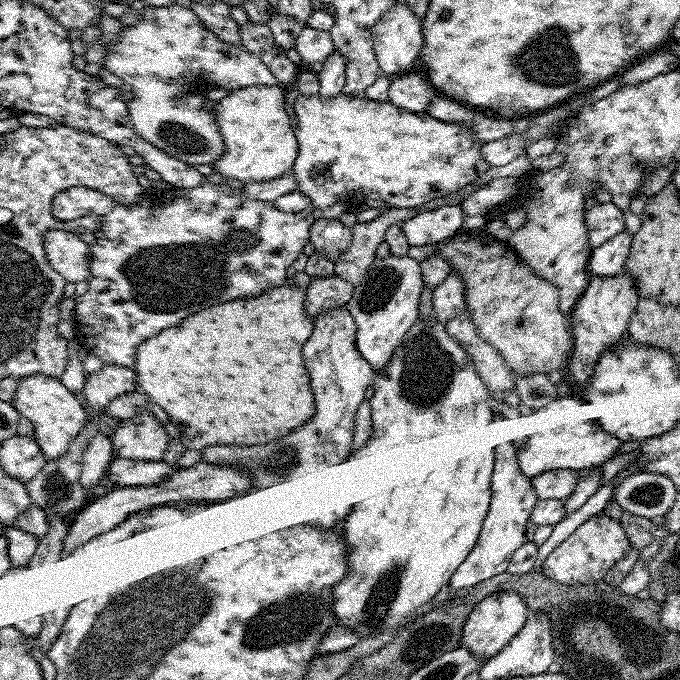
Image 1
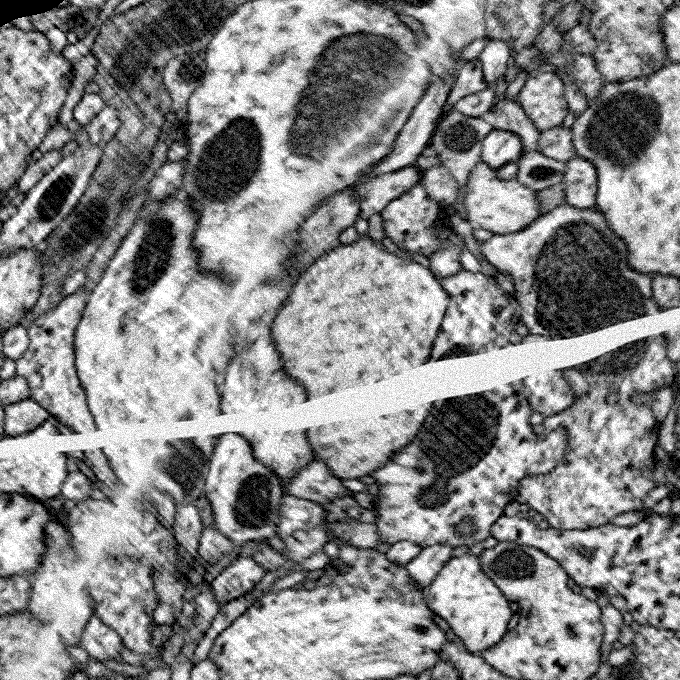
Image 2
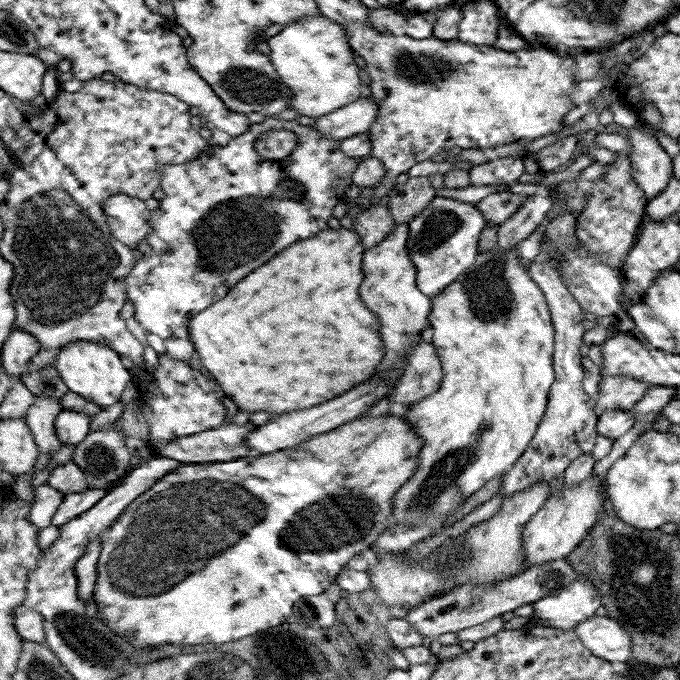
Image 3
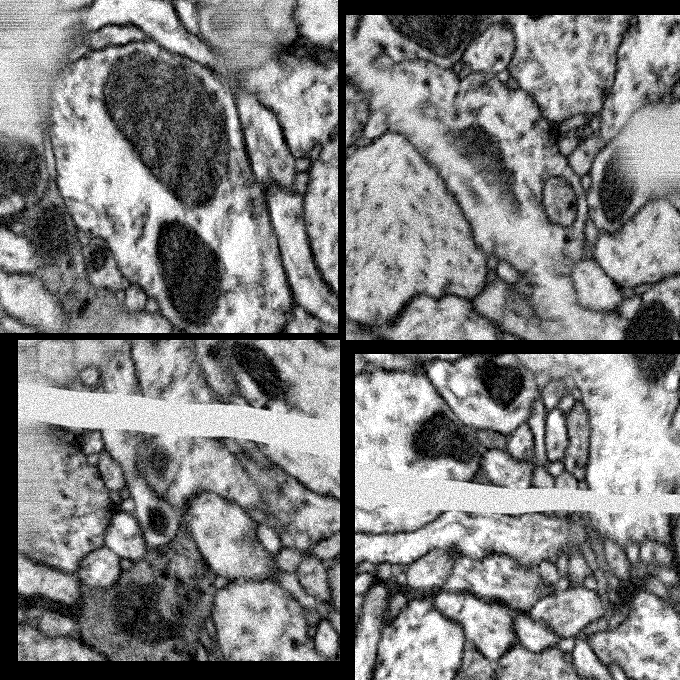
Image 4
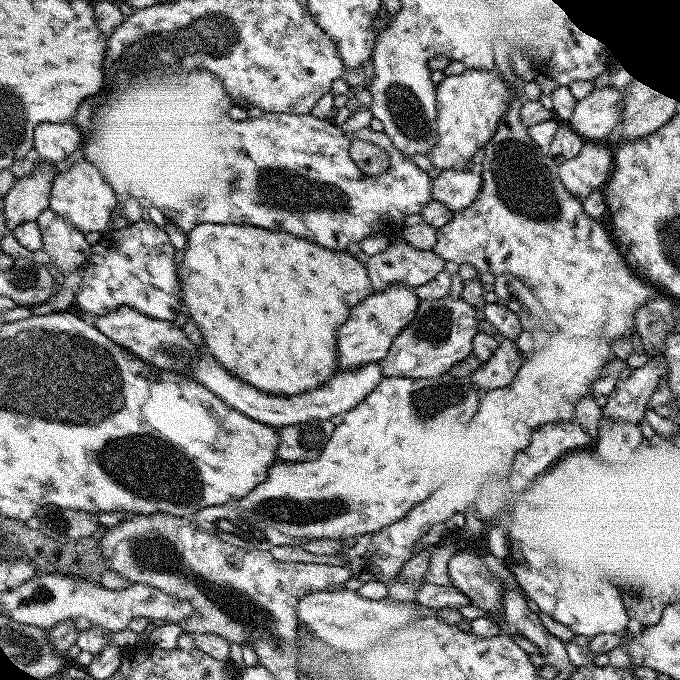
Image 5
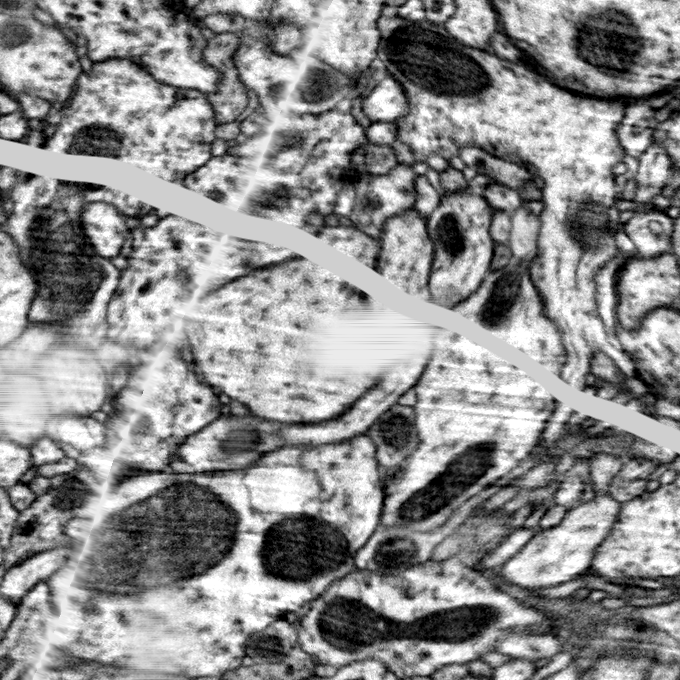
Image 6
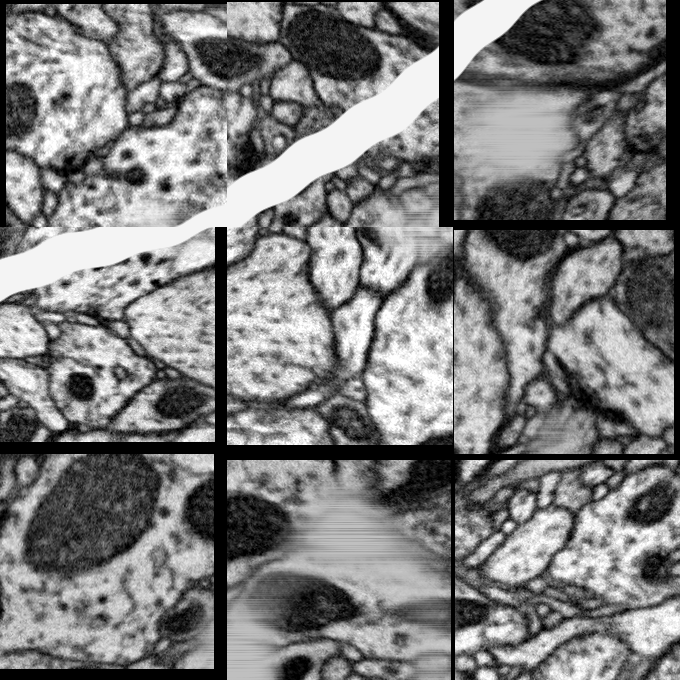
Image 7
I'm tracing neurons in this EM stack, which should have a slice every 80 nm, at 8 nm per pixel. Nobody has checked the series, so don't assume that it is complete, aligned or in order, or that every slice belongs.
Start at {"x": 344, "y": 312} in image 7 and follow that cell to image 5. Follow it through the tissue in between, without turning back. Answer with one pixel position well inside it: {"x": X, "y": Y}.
{"x": 348, "y": 391}

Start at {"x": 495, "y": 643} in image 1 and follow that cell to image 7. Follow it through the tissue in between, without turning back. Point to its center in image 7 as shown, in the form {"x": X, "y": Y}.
{"x": 524, "y": 556}

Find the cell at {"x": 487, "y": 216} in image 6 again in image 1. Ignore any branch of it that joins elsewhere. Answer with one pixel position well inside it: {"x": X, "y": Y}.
{"x": 386, "y": 304}

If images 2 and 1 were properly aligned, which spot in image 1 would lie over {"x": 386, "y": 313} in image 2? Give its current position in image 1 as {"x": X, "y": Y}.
{"x": 204, "y": 372}

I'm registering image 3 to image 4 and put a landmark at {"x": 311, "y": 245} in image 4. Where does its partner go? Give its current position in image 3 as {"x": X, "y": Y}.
{"x": 326, "y": 399}

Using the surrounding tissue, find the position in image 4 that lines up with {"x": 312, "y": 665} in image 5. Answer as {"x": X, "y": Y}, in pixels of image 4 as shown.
{"x": 174, "y": 555}

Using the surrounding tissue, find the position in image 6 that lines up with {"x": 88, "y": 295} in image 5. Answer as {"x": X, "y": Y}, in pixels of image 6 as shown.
{"x": 140, "y": 449}

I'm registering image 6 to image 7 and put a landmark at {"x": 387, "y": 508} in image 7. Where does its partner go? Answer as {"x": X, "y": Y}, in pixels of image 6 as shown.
{"x": 423, "y": 510}

